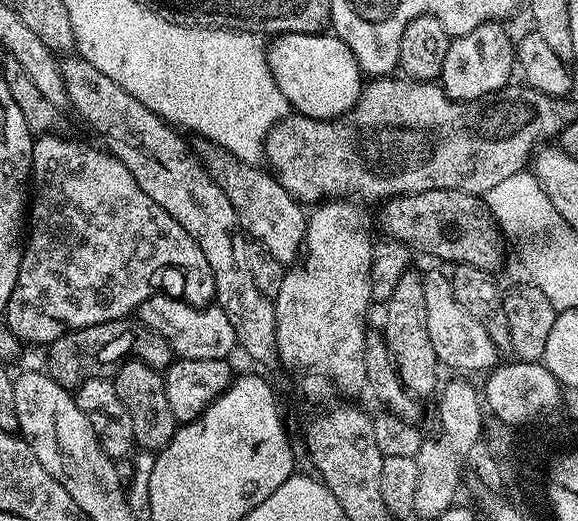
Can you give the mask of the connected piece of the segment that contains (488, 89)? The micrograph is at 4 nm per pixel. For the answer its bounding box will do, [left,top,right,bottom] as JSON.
[439,22,515,100]

